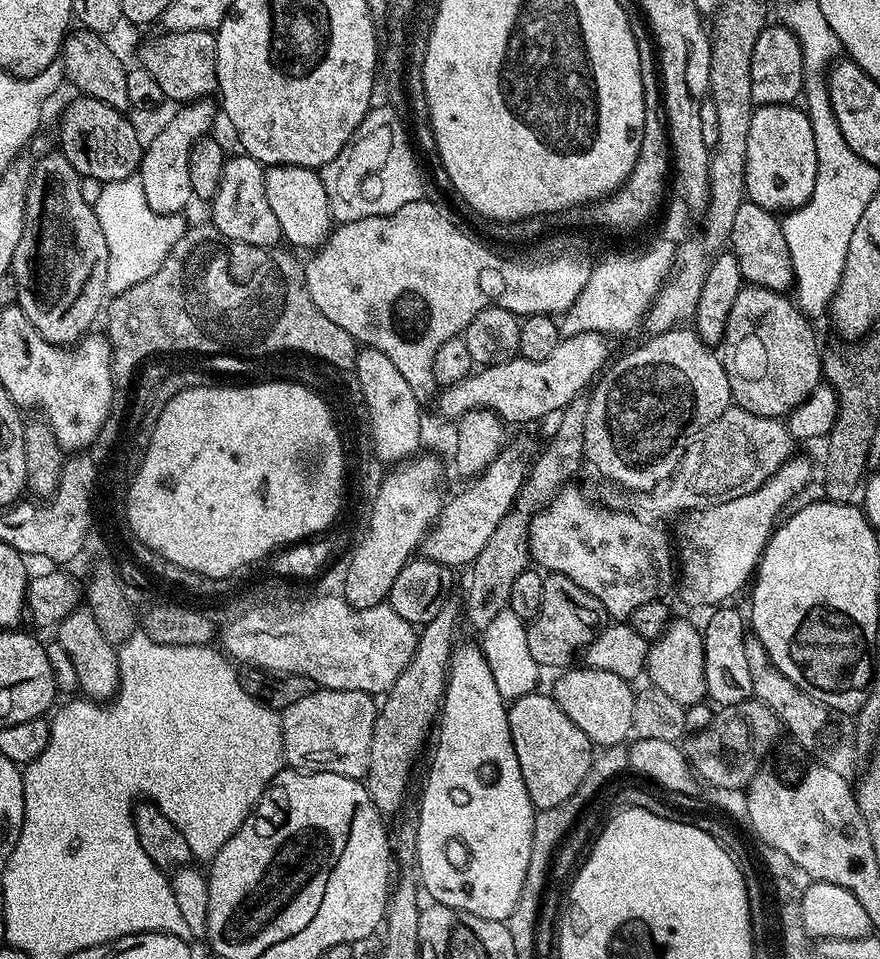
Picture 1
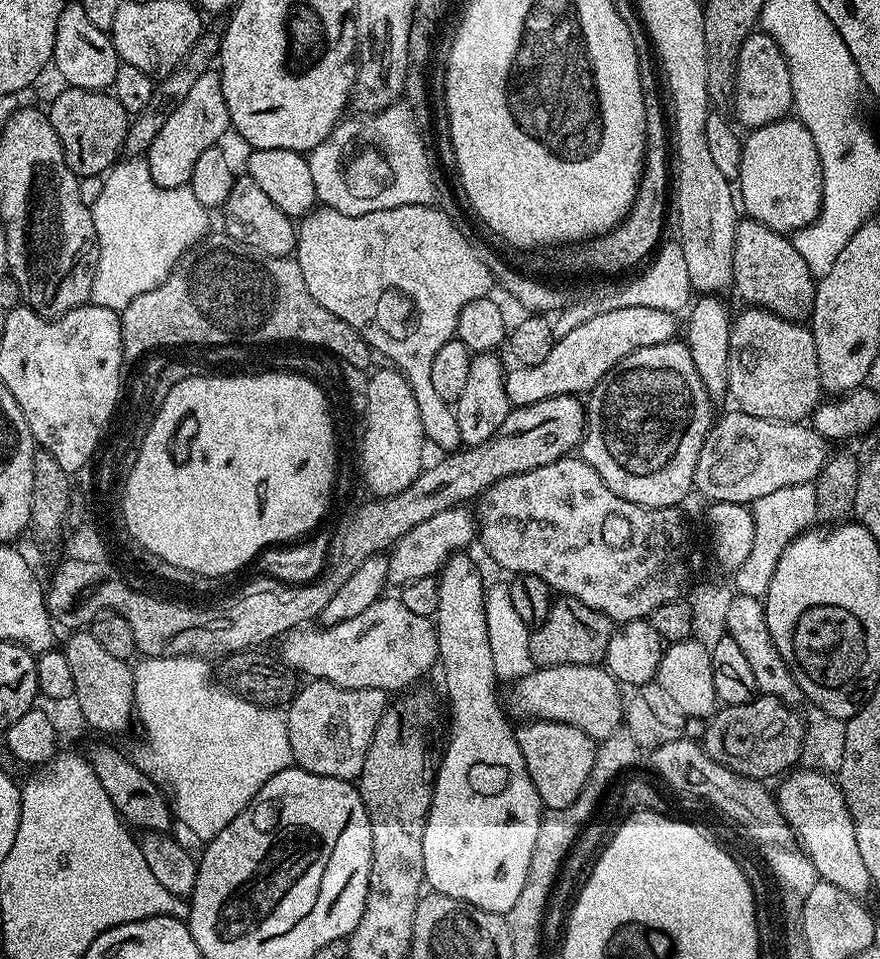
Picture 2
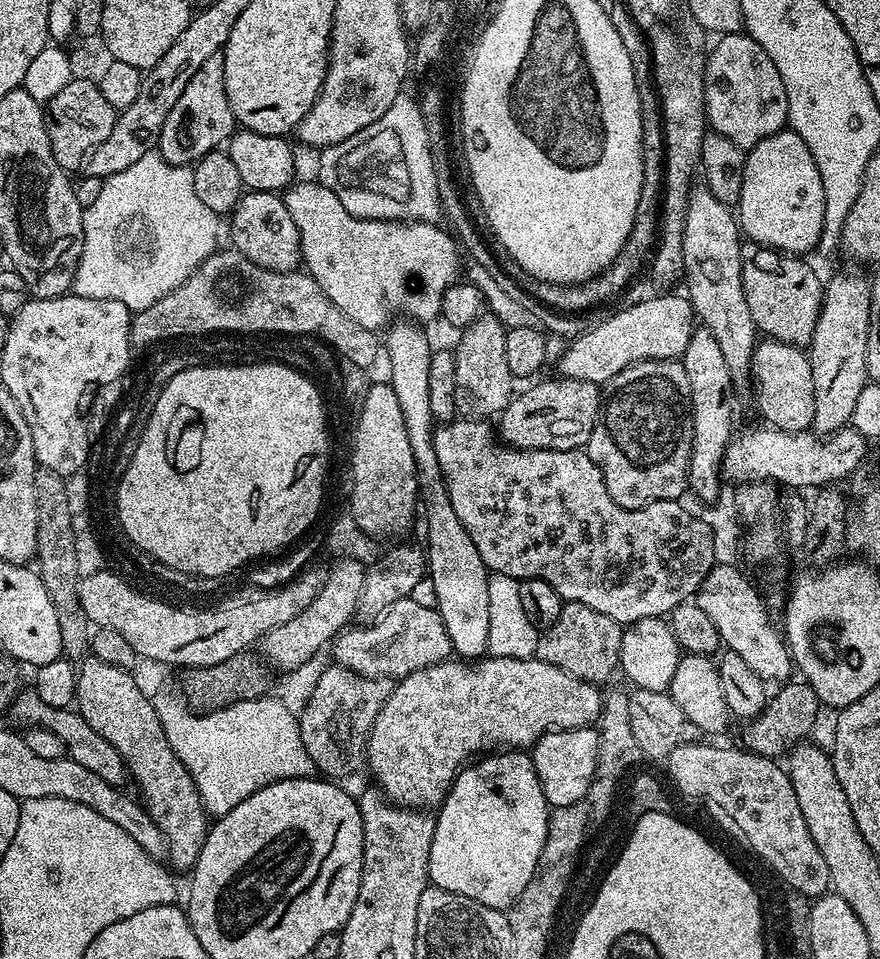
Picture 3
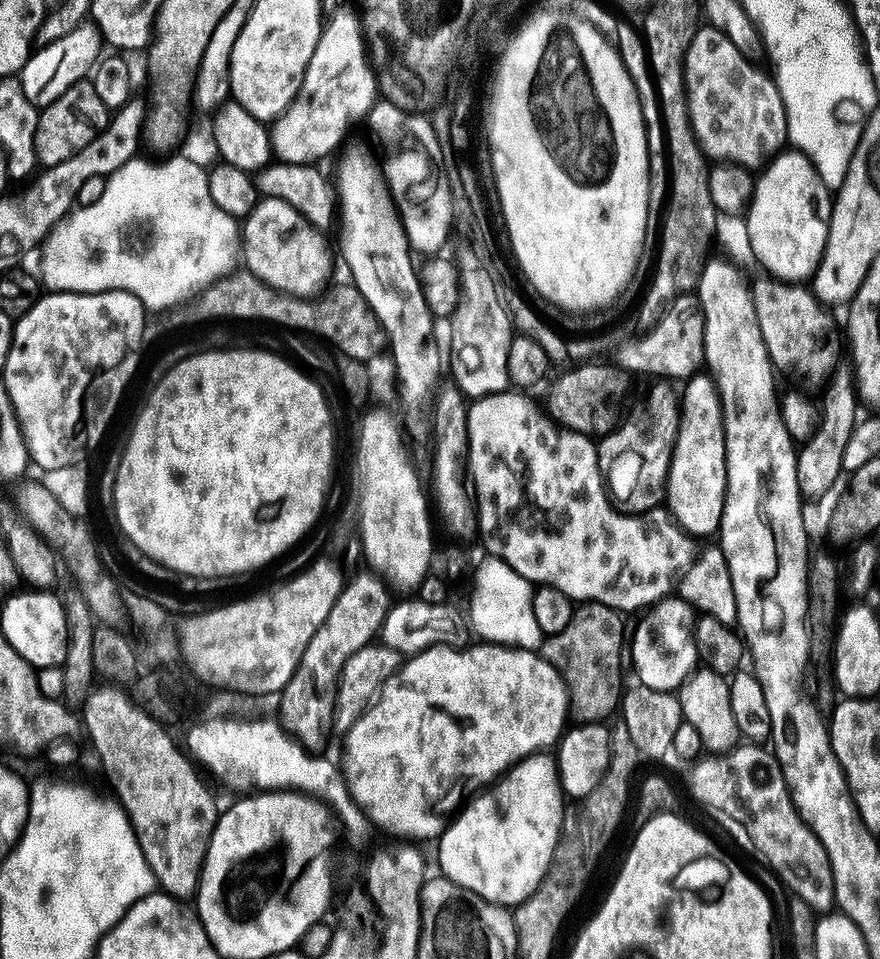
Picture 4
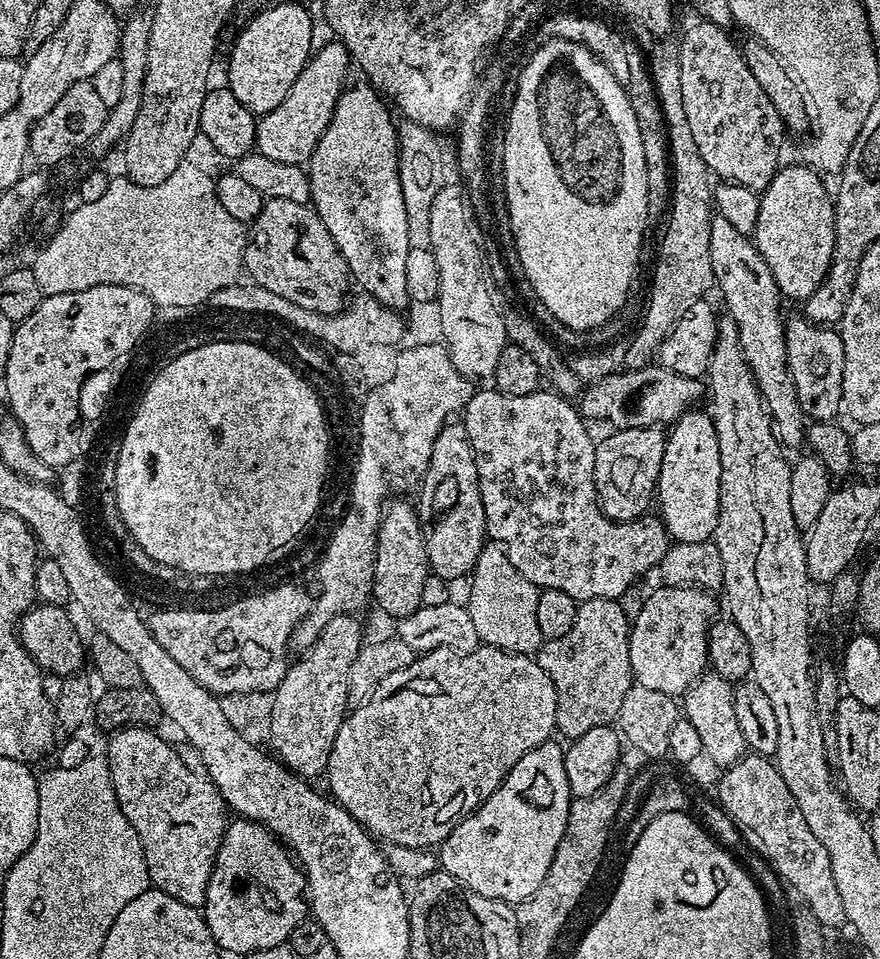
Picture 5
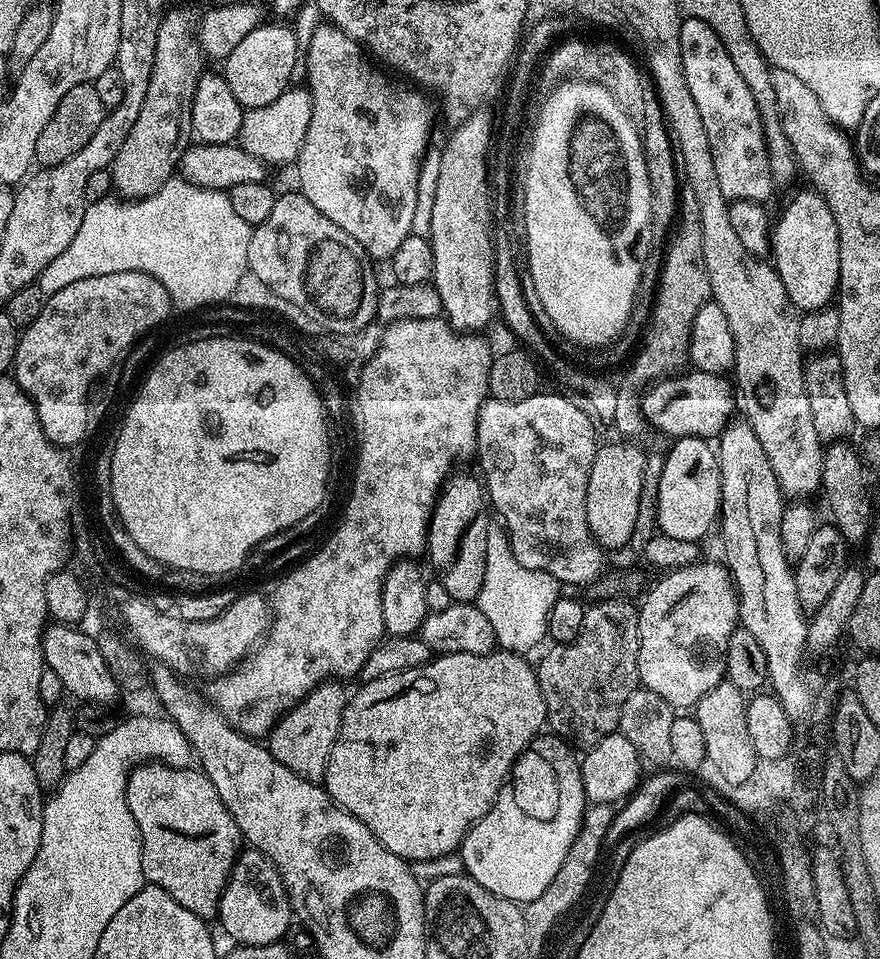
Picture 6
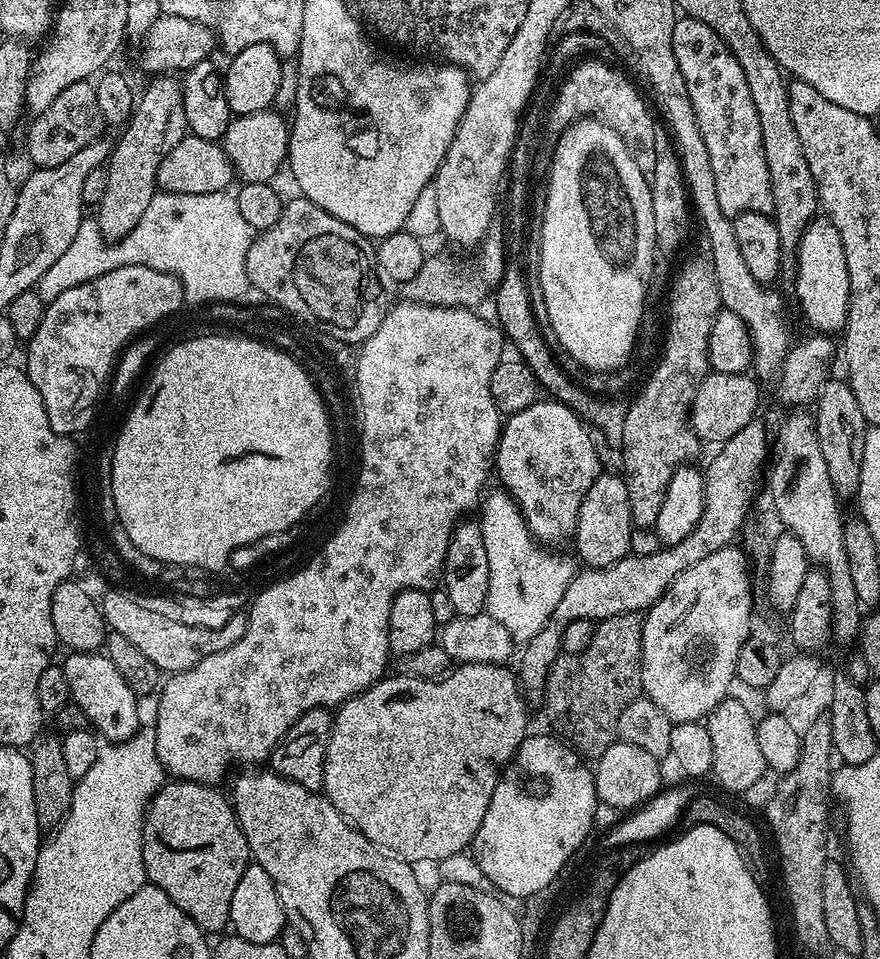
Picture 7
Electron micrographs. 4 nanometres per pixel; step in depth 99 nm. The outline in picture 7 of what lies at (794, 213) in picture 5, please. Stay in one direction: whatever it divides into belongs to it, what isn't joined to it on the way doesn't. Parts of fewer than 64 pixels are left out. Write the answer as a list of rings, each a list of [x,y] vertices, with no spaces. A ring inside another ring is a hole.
[[[817,218],[805,230],[800,248],[796,251],[796,282],[794,285],[796,300],[800,303],[800,312],[813,324],[820,334],[836,334],[848,321],[848,299],[850,299],[850,274],[846,270],[846,250],[842,246],[842,234],[827,218]]]

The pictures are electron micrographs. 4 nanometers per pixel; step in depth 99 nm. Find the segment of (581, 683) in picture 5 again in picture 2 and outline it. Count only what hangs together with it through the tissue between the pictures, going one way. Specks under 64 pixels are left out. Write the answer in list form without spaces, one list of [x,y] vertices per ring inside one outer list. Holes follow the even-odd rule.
[[[557,595],[550,606],[550,614],[546,614],[546,622],[542,622],[542,626],[538,626],[528,637],[533,665],[542,668],[552,668],[556,664],[599,665],[606,654],[606,646],[610,646],[613,631],[614,622],[606,614],[590,610],[586,602],[578,602],[578,598],[573,596]]]

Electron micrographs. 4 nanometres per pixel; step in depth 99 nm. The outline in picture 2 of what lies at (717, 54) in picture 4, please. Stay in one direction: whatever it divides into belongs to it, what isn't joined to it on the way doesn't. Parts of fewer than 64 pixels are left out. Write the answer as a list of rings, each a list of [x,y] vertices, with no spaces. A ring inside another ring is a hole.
[[[763,30],[751,32],[742,42],[736,59],[736,90],[734,93],[735,123],[741,129],[761,128],[775,120],[783,120],[793,111],[790,70],[786,58],[768,33]]]

